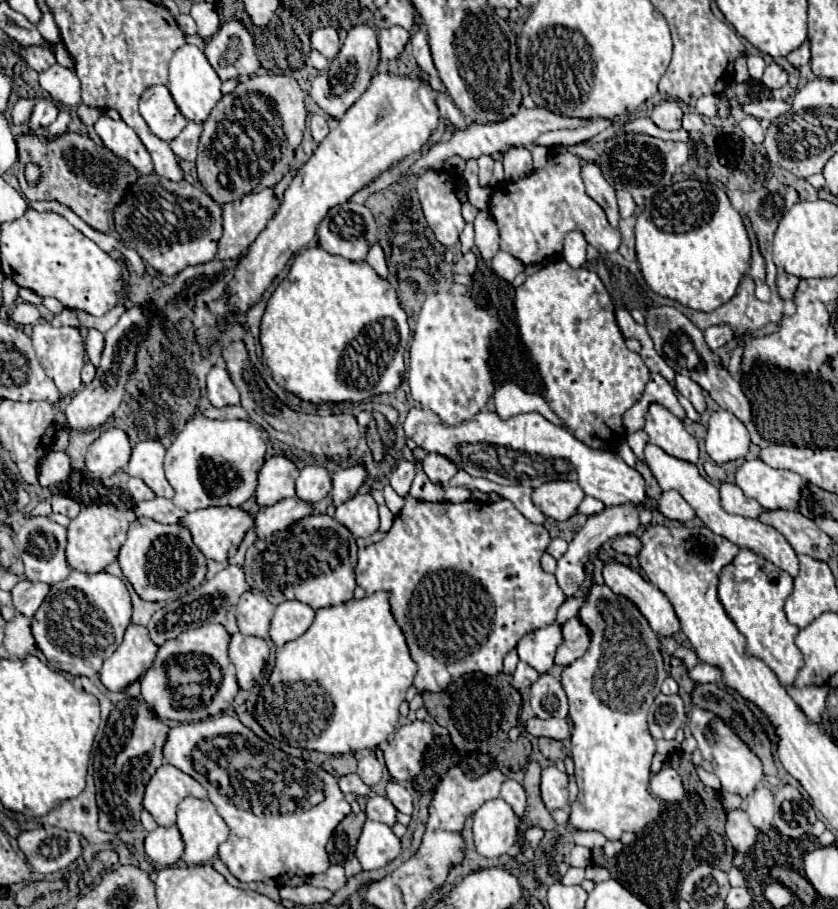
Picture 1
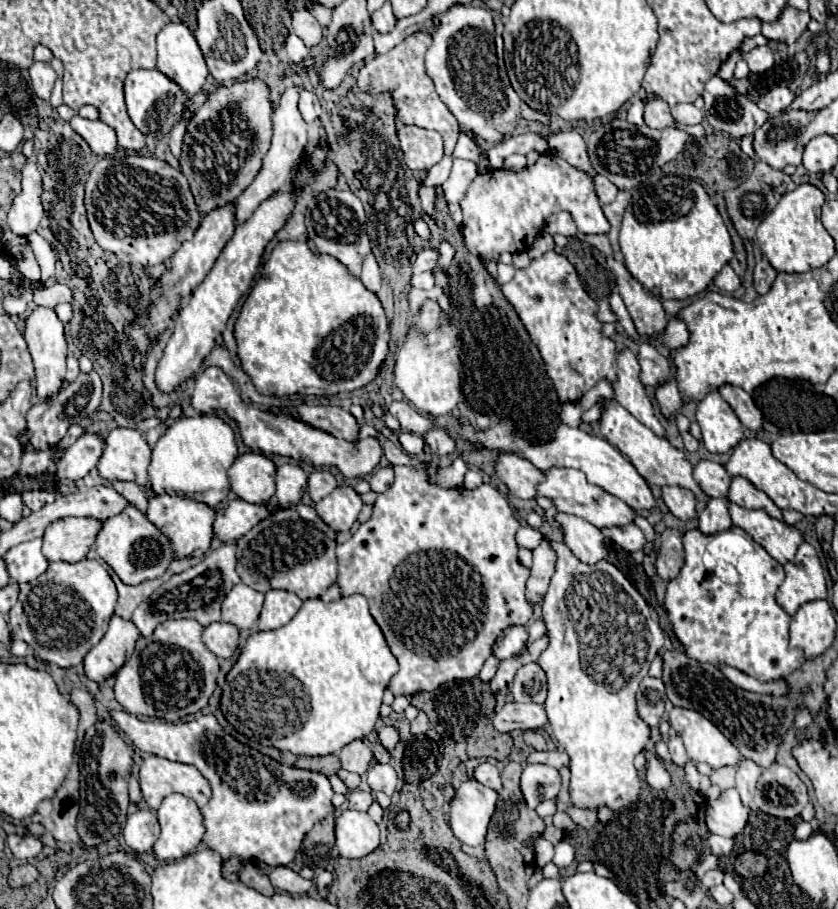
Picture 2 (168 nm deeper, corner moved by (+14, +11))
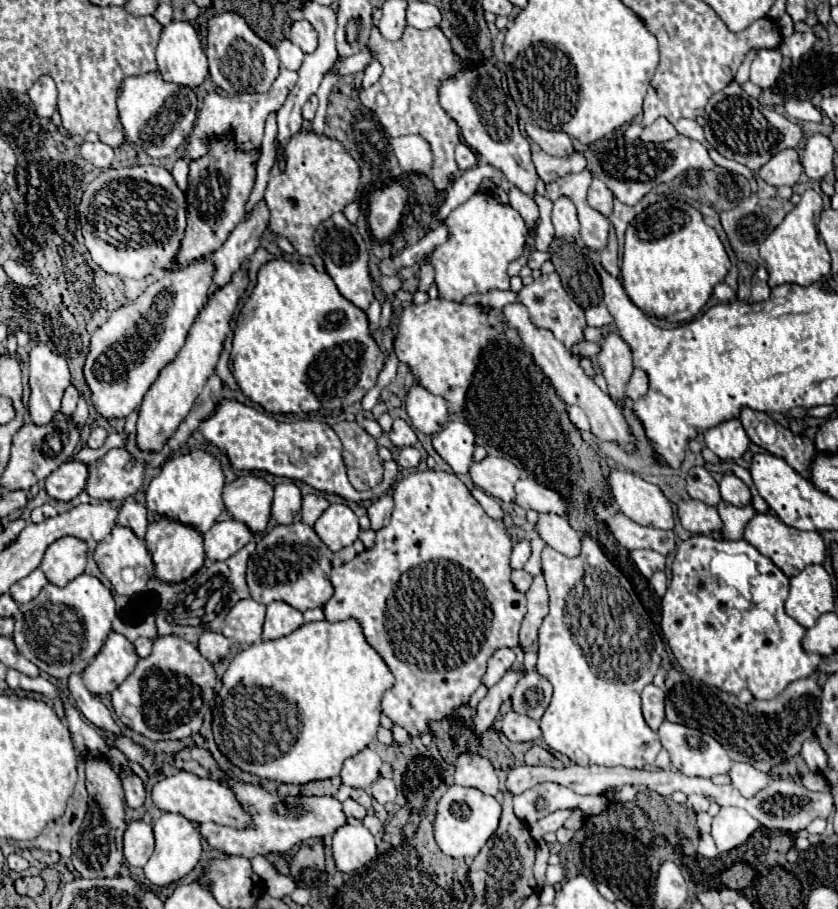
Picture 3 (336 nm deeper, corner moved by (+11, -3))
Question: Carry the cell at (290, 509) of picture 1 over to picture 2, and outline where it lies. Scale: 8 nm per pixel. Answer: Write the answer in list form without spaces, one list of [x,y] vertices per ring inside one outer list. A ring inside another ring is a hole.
[[[241,499],[227,501],[225,509],[217,511],[217,517],[213,521],[213,535],[223,543],[237,541],[267,515],[269,511],[265,505],[247,503]]]

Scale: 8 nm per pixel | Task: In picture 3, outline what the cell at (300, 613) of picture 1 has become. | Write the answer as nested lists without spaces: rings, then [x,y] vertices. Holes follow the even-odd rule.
[[[270,603],[268,611],[266,611],[262,639],[272,641],[272,639],[286,637],[292,631],[296,631],[302,623],[304,623],[304,619],[302,619],[302,613],[298,609],[290,607],[288,603]]]

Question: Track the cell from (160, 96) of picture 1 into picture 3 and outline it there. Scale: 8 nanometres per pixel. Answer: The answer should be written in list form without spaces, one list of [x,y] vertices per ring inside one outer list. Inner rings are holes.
[[[158,71],[142,75],[142,77],[126,77],[122,81],[122,87],[118,93],[118,111],[120,111],[120,121],[124,125],[128,143],[142,147],[150,157],[162,159],[162,157],[172,155],[176,151],[176,147],[180,143],[184,143],[188,131],[192,131],[192,123],[196,123],[196,93],[190,87],[166,83]]]

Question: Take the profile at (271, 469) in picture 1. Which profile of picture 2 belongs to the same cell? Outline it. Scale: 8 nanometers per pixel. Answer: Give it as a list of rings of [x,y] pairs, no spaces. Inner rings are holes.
[[[245,453],[229,469],[231,491],[247,503],[267,503],[275,495],[275,465],[261,453]]]

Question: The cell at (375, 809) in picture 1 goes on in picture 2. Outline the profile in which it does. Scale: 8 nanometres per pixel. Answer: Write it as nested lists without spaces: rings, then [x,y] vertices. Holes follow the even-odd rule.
[[[355,789],[355,791],[351,791],[351,793],[347,795],[347,803],[349,803],[349,805],[347,805],[349,809],[367,811],[369,805],[373,803],[373,797],[371,797],[371,793],[365,791],[365,789]]]

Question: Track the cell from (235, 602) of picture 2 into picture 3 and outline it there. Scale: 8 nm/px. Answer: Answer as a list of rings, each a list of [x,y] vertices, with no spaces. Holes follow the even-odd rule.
[[[242,599],[236,603],[224,619],[224,635],[236,643],[252,645],[260,641],[264,625],[266,605],[256,603],[254,599]]]

